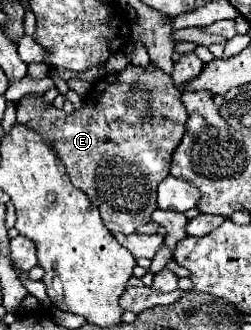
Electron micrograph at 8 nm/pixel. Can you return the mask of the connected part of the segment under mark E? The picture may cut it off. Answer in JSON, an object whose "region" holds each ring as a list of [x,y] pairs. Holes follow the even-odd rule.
{"region":[[[153,63],[145,67],[133,67],[129,65],[121,73],[105,75],[99,79],[99,83],[93,85],[89,95],[83,99],[83,107],[67,115],[63,109],[55,109],[53,105],[47,105],[43,101],[43,95],[25,95],[17,101],[17,121],[29,125],[41,137],[47,139],[47,143],[57,149],[57,157],[67,167],[71,183],[81,189],[89,201],[99,209],[103,225],[111,233],[123,233],[131,235],[139,225],[149,223],[151,213],[157,209],[157,185],[169,175],[169,165],[175,147],[181,141],[181,135],[185,131],[187,111],[181,103],[181,91],[171,83],[171,77],[163,73]],[[131,89],[143,89],[149,93],[149,111],[141,113],[135,107],[129,107],[127,97]]]}

